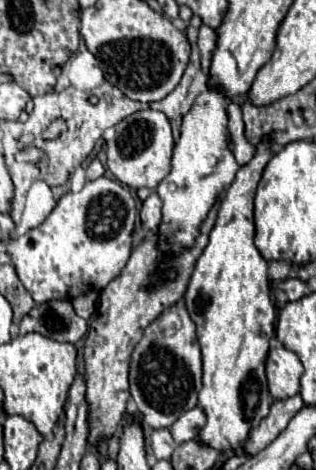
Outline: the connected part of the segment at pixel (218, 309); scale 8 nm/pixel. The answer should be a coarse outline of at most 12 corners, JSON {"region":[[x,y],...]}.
{"region":[[256,145],[220,197],[184,293],[202,349],[198,439],[240,447],[268,415],[268,263]]}

